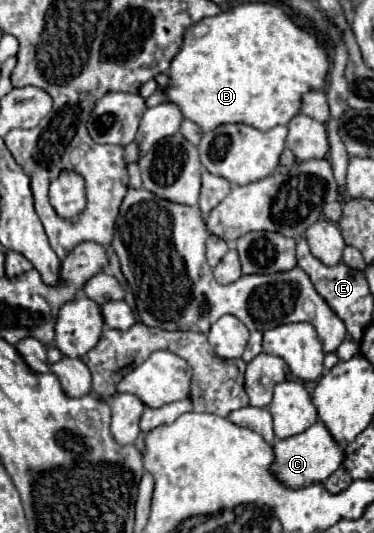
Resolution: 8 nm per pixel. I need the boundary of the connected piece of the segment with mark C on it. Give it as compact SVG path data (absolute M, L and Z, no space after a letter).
M321 420L297 436L277 440L273 444L273 450L275 450L275 462L273 462L271 470L275 472L275 476L283 484L287 484L291 488L301 488L301 486L309 486L315 482L325 482L345 460L343 448L333 440L331 432L327 430L327 426Z

